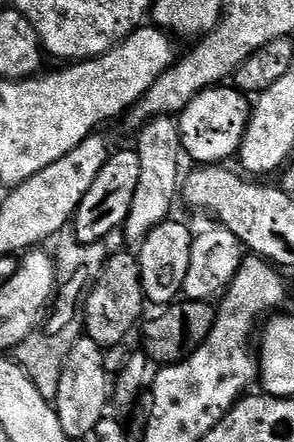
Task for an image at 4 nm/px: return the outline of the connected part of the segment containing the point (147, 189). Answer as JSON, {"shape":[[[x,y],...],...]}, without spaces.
{"shape":[[[153,117],[139,130],[142,131],[138,134],[136,153],[140,160],[140,181],[136,184],[136,196],[132,196],[132,208],[124,223],[127,240],[135,244],[145,242],[152,228],[171,217],[174,198],[176,202],[180,194],[180,175],[183,173],[184,161],[181,136],[173,117]]]}

